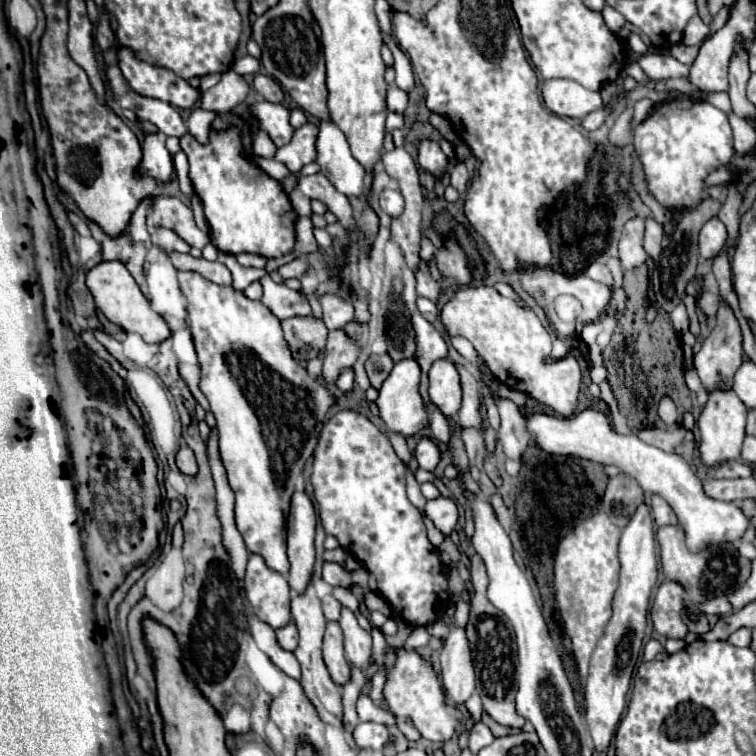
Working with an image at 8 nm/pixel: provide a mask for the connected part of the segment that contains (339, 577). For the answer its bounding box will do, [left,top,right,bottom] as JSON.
[322,563,352,587]

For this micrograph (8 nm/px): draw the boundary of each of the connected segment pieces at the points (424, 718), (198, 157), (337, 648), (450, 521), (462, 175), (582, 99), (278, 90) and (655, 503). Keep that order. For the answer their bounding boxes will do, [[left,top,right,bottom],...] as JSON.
[[384,649,462,743],[180,129,296,259],[324,623,350,685],[424,497,458,535],[450,165,470,193],[542,79,602,119],[254,75,284,103],[648,495,678,527]]

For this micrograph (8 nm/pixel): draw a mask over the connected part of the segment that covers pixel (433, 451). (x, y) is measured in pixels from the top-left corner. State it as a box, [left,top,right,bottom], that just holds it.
[416,437,442,471]

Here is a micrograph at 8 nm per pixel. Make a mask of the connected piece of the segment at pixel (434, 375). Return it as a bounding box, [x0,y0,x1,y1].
[428,359,462,417]

